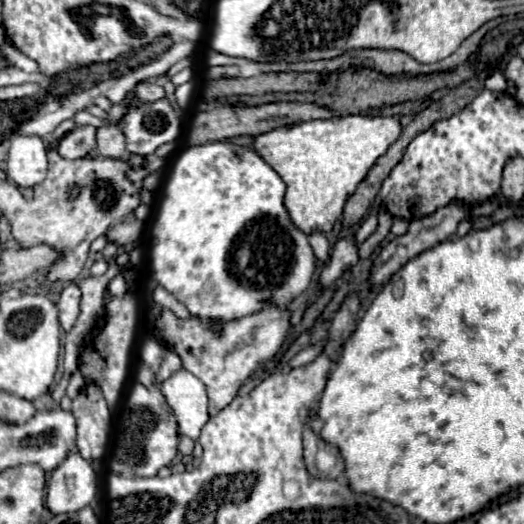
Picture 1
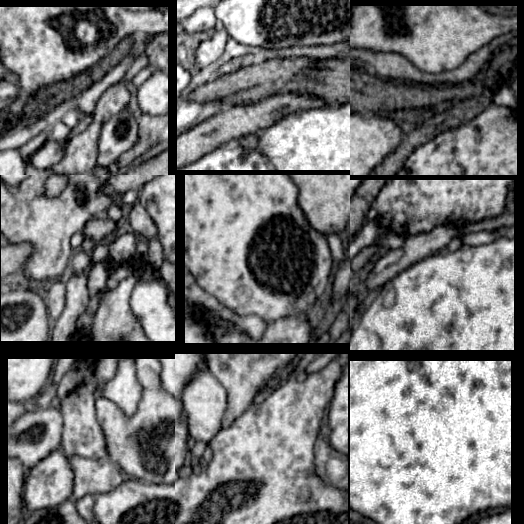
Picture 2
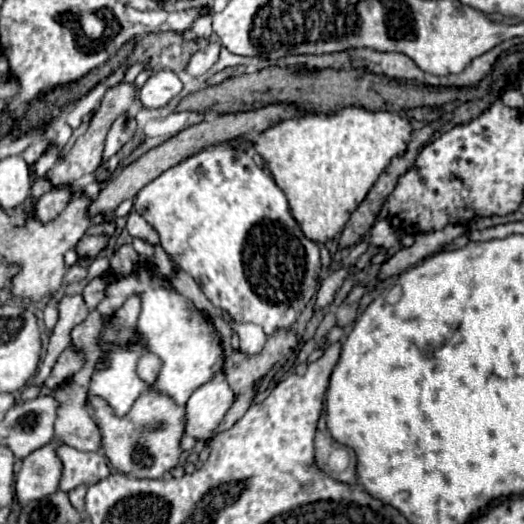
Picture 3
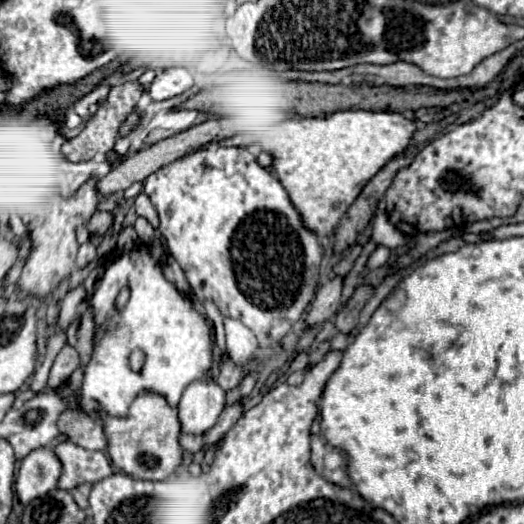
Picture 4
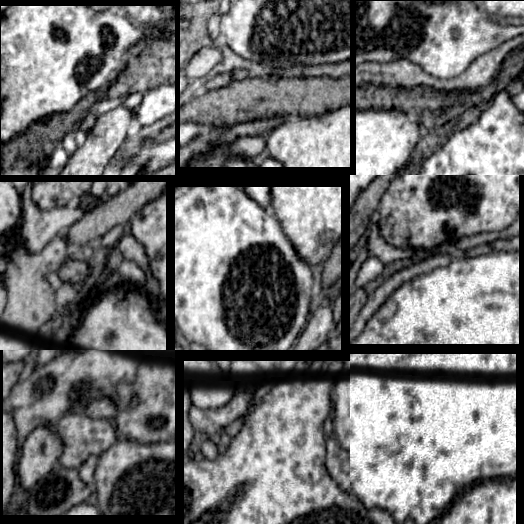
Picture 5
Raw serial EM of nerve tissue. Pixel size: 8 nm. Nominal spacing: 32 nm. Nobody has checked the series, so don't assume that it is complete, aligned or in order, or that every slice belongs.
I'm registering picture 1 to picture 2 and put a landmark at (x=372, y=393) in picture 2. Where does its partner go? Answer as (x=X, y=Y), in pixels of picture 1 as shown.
(x=382, y=378)

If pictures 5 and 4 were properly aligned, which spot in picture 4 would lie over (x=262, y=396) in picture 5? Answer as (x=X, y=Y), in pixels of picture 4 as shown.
(x=247, y=413)

